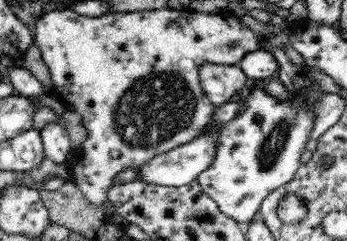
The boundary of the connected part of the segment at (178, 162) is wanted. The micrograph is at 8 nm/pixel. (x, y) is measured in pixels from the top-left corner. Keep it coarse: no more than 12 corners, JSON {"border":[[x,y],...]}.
{"border":[[219,134],[154,156],[139,167],[147,185],[181,187],[211,166]]}

